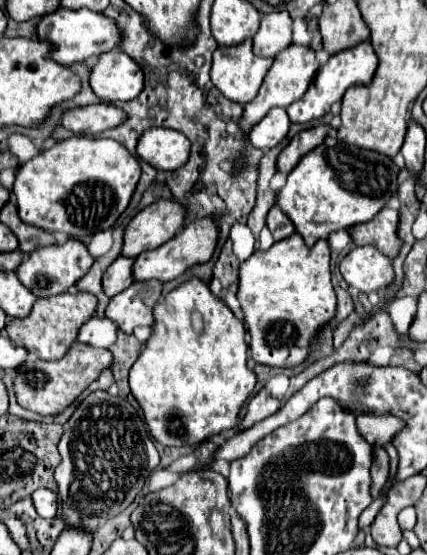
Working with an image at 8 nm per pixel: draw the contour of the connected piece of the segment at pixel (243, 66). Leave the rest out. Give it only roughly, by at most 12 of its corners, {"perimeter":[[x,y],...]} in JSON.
{"perimeter":[[252,39],[214,51],[210,77],[226,99],[256,97],[272,59]]}

